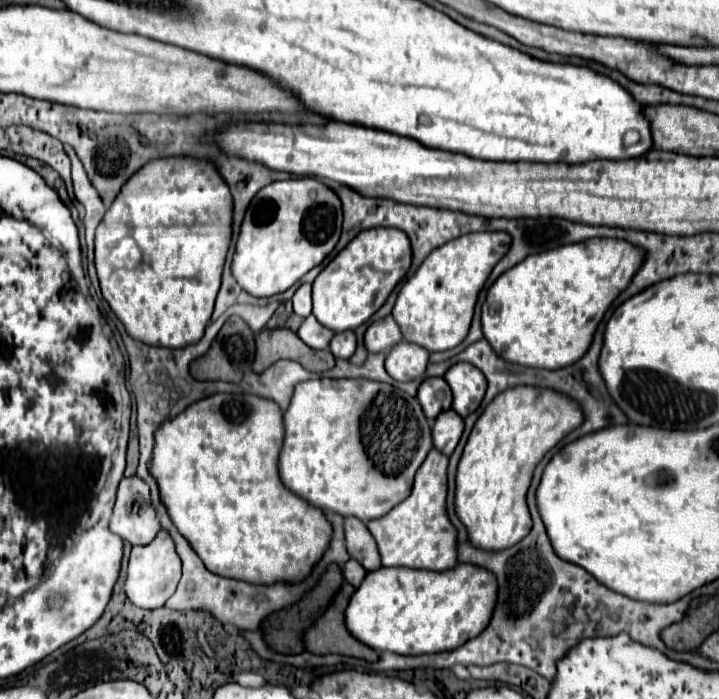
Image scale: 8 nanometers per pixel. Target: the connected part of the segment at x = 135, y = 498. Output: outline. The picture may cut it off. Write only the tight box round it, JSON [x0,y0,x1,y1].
[109,478,159,546]

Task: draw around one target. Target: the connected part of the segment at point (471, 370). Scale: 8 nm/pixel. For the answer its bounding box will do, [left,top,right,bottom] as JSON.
[443,362,487,418]

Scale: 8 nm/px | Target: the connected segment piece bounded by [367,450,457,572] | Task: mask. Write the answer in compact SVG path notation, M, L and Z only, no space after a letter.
M431 450L421 468L415 474L415 486L411 496L397 504L389 514L367 522L367 530L373 534L381 564L385 568L405 566L413 570L443 572L457 564L457 530L447 518L447 464L449 458L437 450Z

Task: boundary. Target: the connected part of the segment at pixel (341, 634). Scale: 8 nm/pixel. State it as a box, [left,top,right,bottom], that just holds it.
[303,582,379,662]

